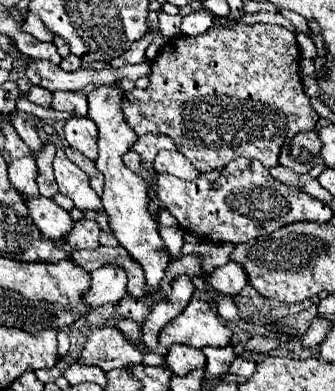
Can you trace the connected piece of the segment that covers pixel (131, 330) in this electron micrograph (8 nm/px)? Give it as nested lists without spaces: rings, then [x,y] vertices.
[[[119,321],[119,323],[117,323],[117,327],[121,327],[121,329],[123,329],[125,337],[131,337],[131,341],[141,343],[141,333],[139,333],[141,325],[137,325],[137,323],[133,323],[133,321]]]

